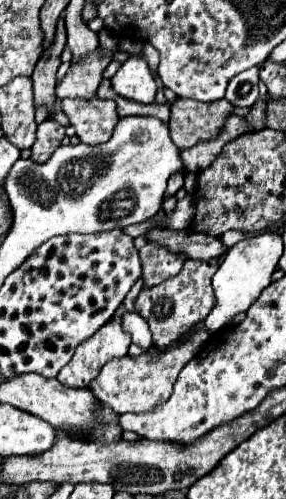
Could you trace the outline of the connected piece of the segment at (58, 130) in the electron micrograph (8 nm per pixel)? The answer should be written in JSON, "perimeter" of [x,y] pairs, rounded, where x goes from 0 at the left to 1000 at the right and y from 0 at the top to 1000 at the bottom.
{"perimeter":[[[150,242],[129,255],[129,279],[108,295],[108,319],[122,327],[157,327],[178,307],[213,291],[213,279],[227,275],[227,255],[206,251],[199,242]]]}

